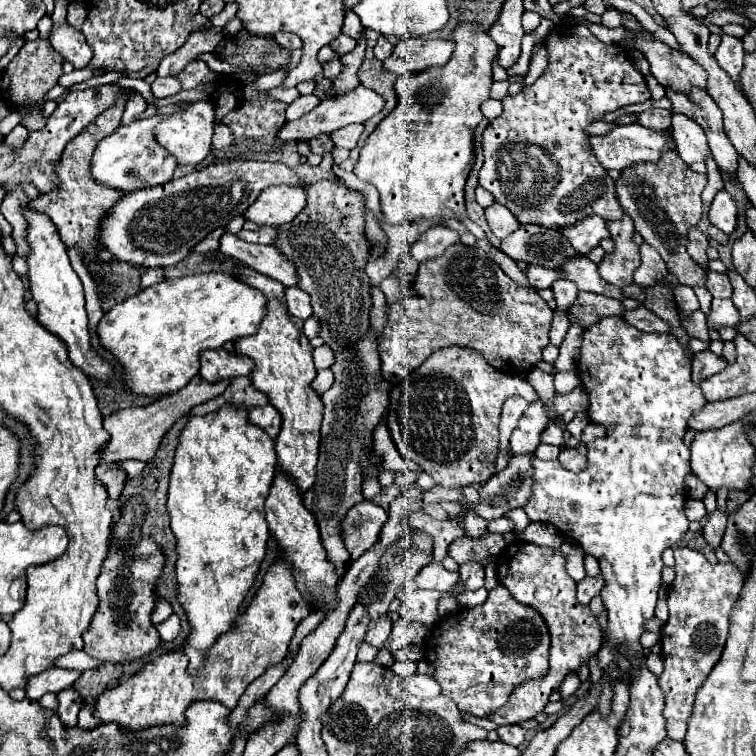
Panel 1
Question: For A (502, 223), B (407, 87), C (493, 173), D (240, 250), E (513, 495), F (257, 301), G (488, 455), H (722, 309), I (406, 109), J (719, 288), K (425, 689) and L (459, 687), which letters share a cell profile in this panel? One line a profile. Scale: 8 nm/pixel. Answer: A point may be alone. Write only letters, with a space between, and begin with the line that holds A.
A
B I
C
D
E
F
G
H
J
K
L

